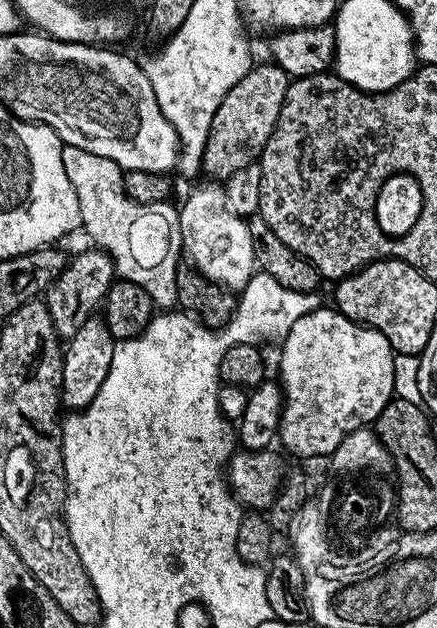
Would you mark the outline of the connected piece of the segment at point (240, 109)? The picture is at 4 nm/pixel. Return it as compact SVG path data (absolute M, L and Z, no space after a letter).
M253 64L246 75L226 91L226 99L222 99L222 103L218 103L218 111L214 111L214 126L218 127L220 141L209 140L202 166L203 172L208 172L213 182L223 183L241 167L257 164L274 131L274 123L278 123L278 111L282 111L282 99L286 99L290 78L280 65L267 64Z

